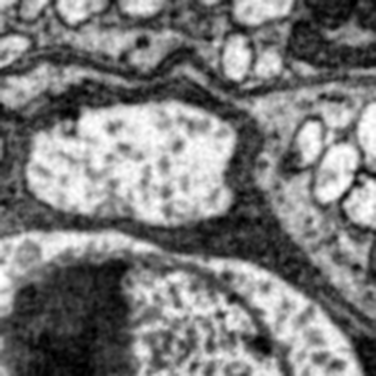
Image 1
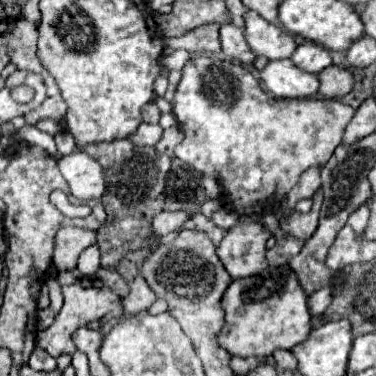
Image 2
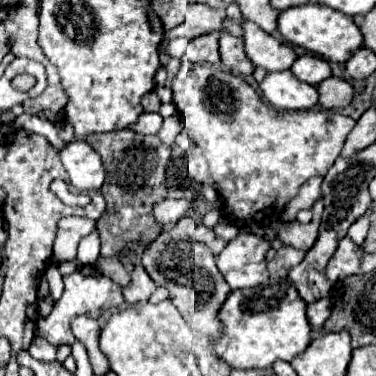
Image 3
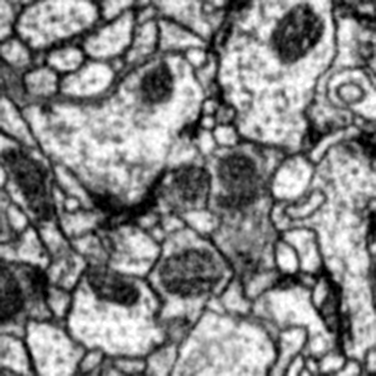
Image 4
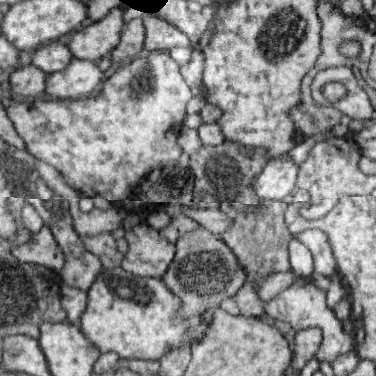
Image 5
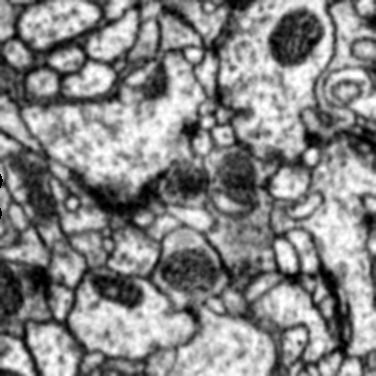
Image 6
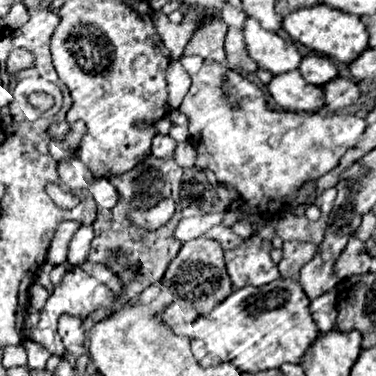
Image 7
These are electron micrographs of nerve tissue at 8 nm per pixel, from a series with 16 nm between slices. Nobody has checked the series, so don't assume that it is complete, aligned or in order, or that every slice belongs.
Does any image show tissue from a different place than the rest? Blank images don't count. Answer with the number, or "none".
1

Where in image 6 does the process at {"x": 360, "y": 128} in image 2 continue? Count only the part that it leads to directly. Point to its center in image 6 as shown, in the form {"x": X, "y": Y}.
{"x": 7, "y": 115}

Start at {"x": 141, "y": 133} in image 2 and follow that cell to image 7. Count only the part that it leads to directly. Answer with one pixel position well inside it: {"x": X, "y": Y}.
{"x": 163, "y": 147}

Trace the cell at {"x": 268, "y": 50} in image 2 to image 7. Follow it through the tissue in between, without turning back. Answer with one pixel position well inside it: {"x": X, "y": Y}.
{"x": 277, "y": 55}

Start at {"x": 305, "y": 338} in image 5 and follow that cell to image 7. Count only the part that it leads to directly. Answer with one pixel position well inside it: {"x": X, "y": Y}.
{"x": 70, "y": 329}

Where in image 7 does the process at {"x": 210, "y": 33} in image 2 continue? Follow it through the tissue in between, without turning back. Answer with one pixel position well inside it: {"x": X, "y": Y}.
{"x": 208, "y": 43}

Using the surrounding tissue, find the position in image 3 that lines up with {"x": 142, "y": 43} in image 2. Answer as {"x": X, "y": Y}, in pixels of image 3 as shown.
{"x": 142, "y": 32}

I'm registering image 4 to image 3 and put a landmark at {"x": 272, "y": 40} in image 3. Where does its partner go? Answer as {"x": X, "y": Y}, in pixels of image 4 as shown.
{"x": 103, "y": 29}

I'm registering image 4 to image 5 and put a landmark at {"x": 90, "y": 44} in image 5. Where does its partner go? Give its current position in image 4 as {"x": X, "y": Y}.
{"x": 104, "y": 45}

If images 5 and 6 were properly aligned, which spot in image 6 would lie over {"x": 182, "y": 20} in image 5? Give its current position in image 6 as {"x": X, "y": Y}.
{"x": 196, "y": 21}

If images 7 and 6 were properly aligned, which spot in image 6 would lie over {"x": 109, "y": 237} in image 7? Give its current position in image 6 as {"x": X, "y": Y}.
{"x": 256, "y": 248}

